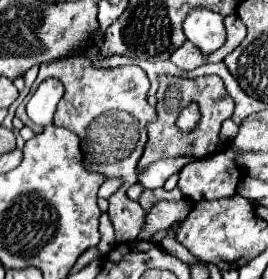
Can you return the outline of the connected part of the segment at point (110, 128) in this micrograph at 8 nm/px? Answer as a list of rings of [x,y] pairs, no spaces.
[[[92,36],[94,40],[88,44],[88,48],[82,48],[80,52],[76,52],[76,56],[64,56],[64,60],[52,60],[52,64],[40,64],[40,74],[38,74],[35,82],[33,83],[29,95],[18,106],[16,110],[16,116],[34,130],[34,134],[40,134],[42,132],[42,126],[36,126],[28,120],[26,115],[26,104],[31,95],[37,90],[39,84],[44,81],[44,78],[58,78],[62,84],[64,84],[64,96],[58,104],[58,110],[54,114],[54,124],[56,126],[62,126],[62,128],[68,128],[72,132],[78,134],[80,138],[80,150],[84,154],[84,168],[86,170],[92,170],[96,174],[102,174],[106,180],[110,178],[120,178],[122,180],[122,186],[110,196],[110,208],[108,208],[108,214],[110,214],[110,220],[114,224],[114,230],[116,230],[116,240],[118,242],[124,242],[124,240],[134,240],[138,236],[138,232],[142,230],[142,224],[144,224],[144,216],[146,212],[142,210],[142,206],[130,198],[126,198],[126,190],[138,180],[138,172],[136,172],[136,164],[144,152],[144,146],[146,146],[146,140],[148,140],[148,124],[156,118],[156,110],[148,104],[148,90],[150,90],[150,80],[146,76],[146,72],[140,68],[140,66],[116,66],[116,68],[96,68],[92,66],[94,60],[96,60],[99,40],[98,36]]]

